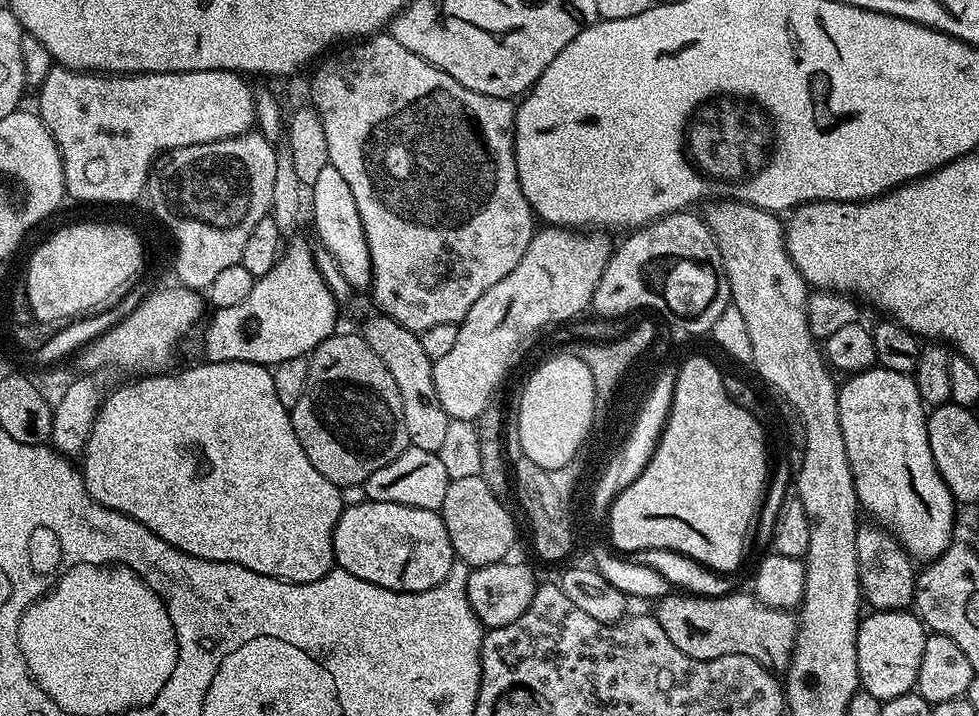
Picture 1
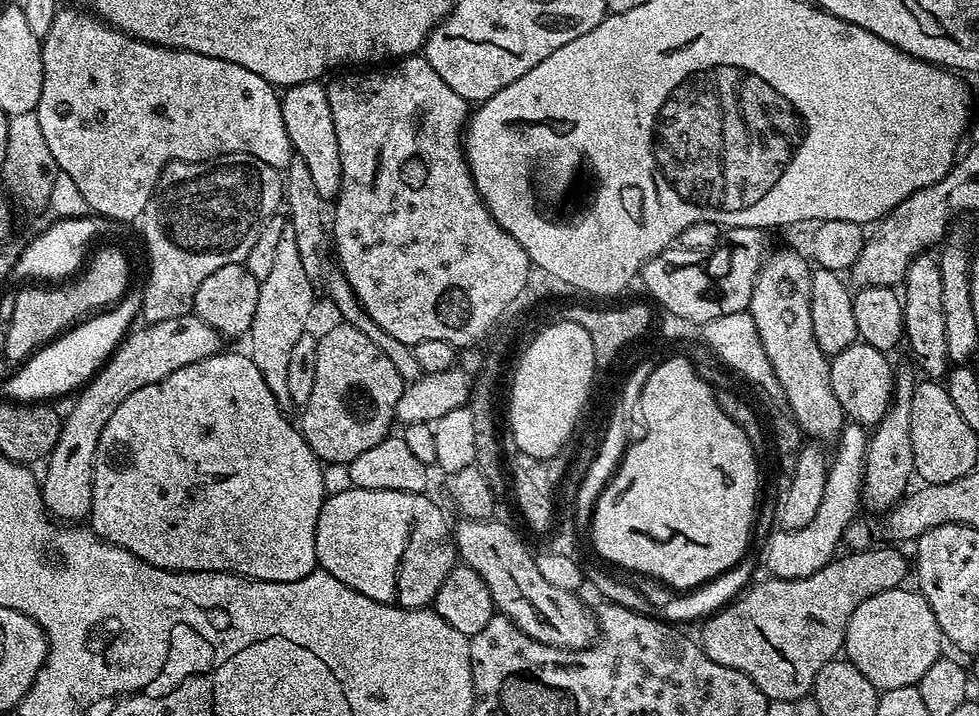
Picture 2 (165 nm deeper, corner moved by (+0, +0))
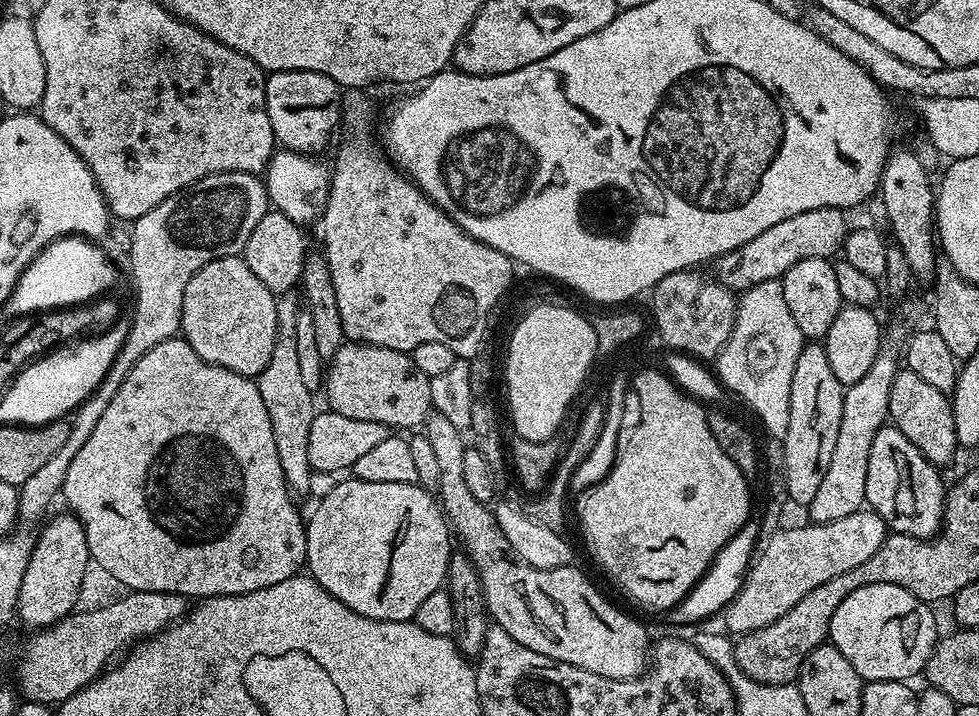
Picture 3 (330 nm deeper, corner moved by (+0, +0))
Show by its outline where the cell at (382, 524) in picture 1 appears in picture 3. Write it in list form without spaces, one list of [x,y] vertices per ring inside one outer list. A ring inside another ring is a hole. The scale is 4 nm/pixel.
[[[355,478],[344,479],[336,483],[334,490],[330,490],[330,494],[321,496],[315,501],[316,509],[313,510],[312,517],[310,515],[307,517],[307,571],[310,573],[312,579],[319,582],[331,596],[338,598],[338,602],[350,606],[350,610],[354,610],[366,618],[389,620],[390,622],[412,620],[415,617],[418,606],[422,606],[423,600],[429,594],[434,594],[434,590],[445,587],[448,578],[448,563],[452,561],[454,555],[454,549],[452,549],[454,536],[450,531],[448,517],[444,515],[444,509],[438,503],[437,497],[429,489],[421,487],[418,483],[399,484],[398,482],[366,482],[365,480],[357,480]]]

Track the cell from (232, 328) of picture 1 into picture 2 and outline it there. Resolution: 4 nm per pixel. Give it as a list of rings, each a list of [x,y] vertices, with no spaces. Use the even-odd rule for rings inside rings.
[[[195,314],[179,316],[178,318],[166,318],[165,320],[154,320],[143,325],[140,328],[129,331],[112,355],[104,362],[103,365],[95,372],[94,377],[89,380],[83,387],[79,389],[78,397],[72,404],[68,416],[63,417],[58,440],[54,442],[54,450],[46,457],[46,463],[43,465],[44,476],[39,481],[40,497],[44,500],[44,508],[49,516],[60,522],[80,522],[80,520],[89,515],[92,510],[92,467],[94,466],[94,458],[96,457],[96,447],[98,446],[98,438],[102,434],[102,430],[106,426],[106,422],[110,422],[110,414],[114,414],[114,410],[118,410],[118,406],[122,402],[126,402],[126,398],[130,398],[130,394],[134,394],[134,390],[142,390],[142,386],[150,386],[154,382],[162,382],[162,378],[166,378],[170,374],[174,374],[174,370],[182,370],[182,366],[190,366],[194,362],[202,362],[204,358],[217,356],[222,351],[221,333],[211,328],[204,319]]]

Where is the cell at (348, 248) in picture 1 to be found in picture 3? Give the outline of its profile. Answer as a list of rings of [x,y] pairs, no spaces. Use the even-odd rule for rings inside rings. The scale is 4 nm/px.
[[[282,70],[271,73],[265,79],[264,89],[266,90],[266,110],[270,114],[270,126],[276,135],[277,145],[289,152],[319,153],[316,151],[331,138],[336,124],[338,128],[342,120],[342,89],[334,82],[334,78],[326,78],[326,74],[318,74],[310,70]]]

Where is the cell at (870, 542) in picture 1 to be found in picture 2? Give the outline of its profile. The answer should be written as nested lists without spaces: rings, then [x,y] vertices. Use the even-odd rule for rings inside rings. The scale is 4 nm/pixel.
[[[897,371],[894,376],[892,389],[892,404],[886,410],[886,414],[880,419],[870,432],[868,449],[864,455],[864,481],[860,487],[860,502],[865,509],[872,512],[886,514],[891,508],[896,507],[904,499],[909,491],[908,483],[914,480],[916,467],[914,466],[914,446],[910,446],[910,398],[914,398],[916,384],[908,372]]]

